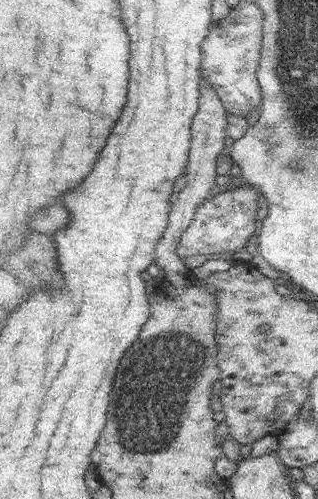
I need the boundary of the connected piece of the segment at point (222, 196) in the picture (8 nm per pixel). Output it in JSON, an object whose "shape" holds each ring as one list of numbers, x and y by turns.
{"shape":[[245,185,235,190,226,187,217,190,205,203,201,204,193,225,185,232,179,254,193,257,193,255,207,255,220,253,243,252,251,243,251,237,257,234,261,196,257,188]]}

